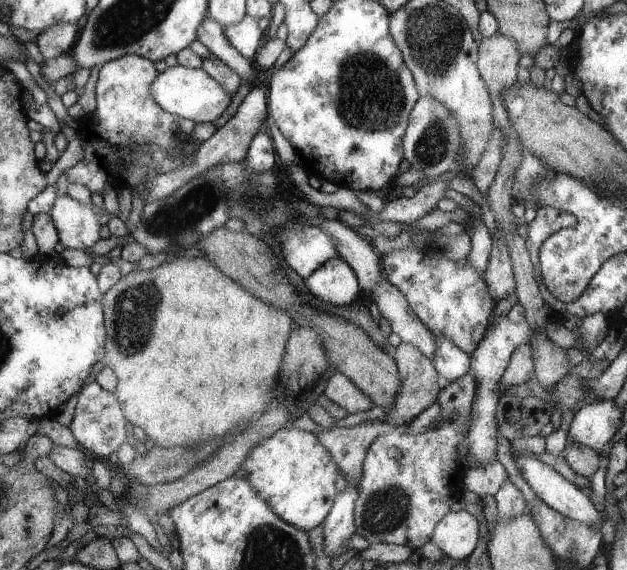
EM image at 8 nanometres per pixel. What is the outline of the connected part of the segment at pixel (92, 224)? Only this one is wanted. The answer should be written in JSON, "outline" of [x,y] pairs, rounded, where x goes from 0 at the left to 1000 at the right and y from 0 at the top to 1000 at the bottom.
{"outline":[[[100,340],[88,347],[77,379],[86,388],[104,437],[137,439],[159,421],[159,382],[147,358],[134,358]]]}

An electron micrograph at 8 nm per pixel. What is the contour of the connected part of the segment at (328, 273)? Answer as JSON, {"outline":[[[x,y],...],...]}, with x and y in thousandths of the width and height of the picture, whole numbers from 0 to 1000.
{"outline":[[[542,449],[485,489],[491,512],[526,537],[561,537],[571,526],[576,500],[569,479]]]}

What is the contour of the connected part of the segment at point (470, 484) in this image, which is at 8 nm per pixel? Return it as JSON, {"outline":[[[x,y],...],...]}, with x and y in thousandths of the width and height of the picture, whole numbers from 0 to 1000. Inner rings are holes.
{"outline":[[[797,809],[778,811],[769,818],[743,823],[740,856],[766,872],[774,872],[778,867],[791,867],[807,842],[813,839],[810,839],[805,818],[801,818]]]}

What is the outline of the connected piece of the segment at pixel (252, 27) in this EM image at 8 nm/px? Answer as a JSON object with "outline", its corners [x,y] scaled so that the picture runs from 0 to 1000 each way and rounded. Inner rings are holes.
{"outline":[[[392,25],[386,39],[373,42],[373,46],[360,46],[357,60],[364,74],[396,105],[404,107],[408,102],[408,91],[418,77],[418,63],[421,56],[415,53],[411,39],[405,35],[405,28]]]}

